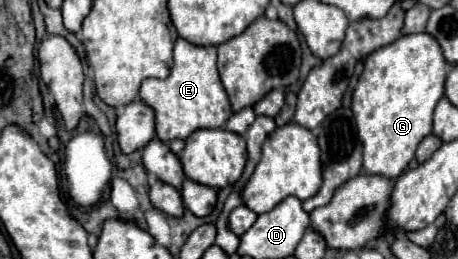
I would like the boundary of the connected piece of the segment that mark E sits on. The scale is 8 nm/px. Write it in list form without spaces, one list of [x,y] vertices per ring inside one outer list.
[[[184,38],[176,40],[170,76],[164,80],[146,78],[140,88],[140,100],[154,108],[156,134],[162,142],[170,142],[174,138],[186,140],[194,130],[200,128],[222,128],[232,116],[232,106],[216,68],[216,48],[196,46]]]

